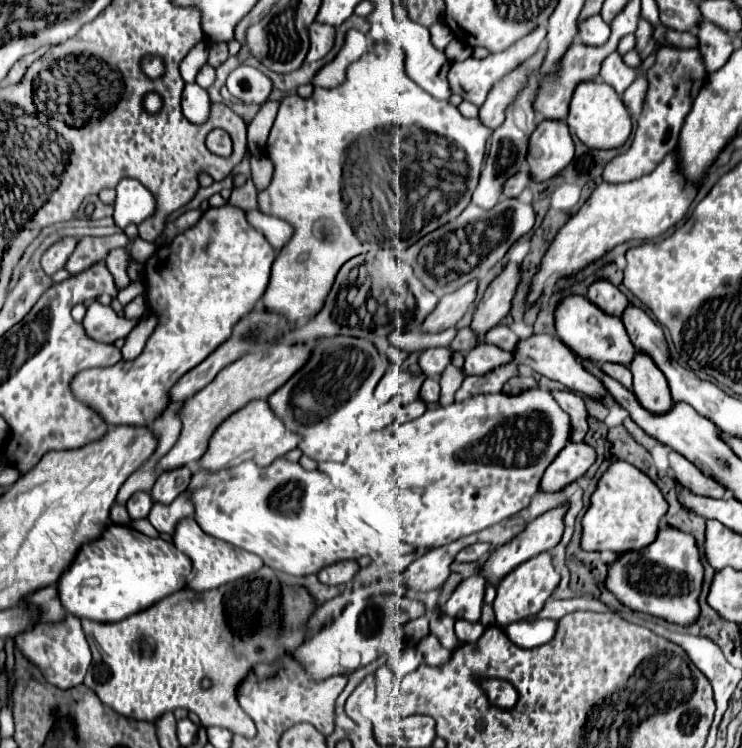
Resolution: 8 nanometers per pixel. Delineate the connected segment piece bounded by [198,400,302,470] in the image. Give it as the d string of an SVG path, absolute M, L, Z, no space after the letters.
M254 400L242 410L238 410L238 414L232 414L226 422L222 422L222 426L218 426L218 430L214 432L214 438L210 440L210 452L206 454L206 458L202 458L202 462L198 462L198 468L224 470L250 458L266 466L274 462L274 458L280 458L290 450L298 448L300 442L302 442L302 436L290 432L284 426L284 422L272 412L268 400Z

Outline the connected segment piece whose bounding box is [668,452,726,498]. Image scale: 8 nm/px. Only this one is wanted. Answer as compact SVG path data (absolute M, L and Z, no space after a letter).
M670 452L668 462L670 462L670 468L676 474L676 482L680 486L684 486L686 490L690 490L692 494L696 494L696 496L700 494L700 496L706 496L706 498L722 498L724 496L726 488L722 488L718 482L714 482L712 478L698 472L692 462L682 458L682 454Z

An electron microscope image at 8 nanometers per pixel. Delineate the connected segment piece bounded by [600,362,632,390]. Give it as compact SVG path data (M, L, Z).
M604 362L604 364L600 364L600 370L606 376L618 380L626 390L632 390L632 374L630 374L630 370L626 366L614 366L610 362Z

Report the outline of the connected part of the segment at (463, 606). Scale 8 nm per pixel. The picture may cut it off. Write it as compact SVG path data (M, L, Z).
M478 574L468 576L452 592L448 602L442 606L442 612L452 618L478 622L480 610L482 610L482 600L484 600L484 590L486 590L484 578L478 578Z

